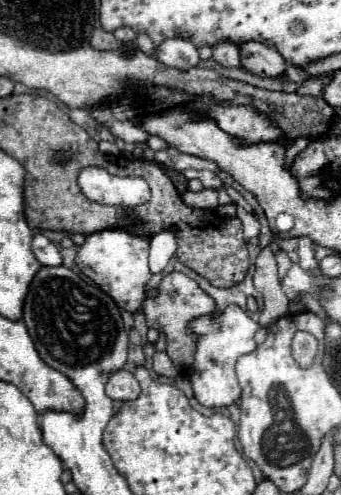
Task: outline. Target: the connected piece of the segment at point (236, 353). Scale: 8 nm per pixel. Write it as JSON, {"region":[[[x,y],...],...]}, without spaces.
{"region":[[[229,305],[223,311],[215,311],[211,315],[203,315],[199,319],[193,319],[189,323],[189,331],[197,337],[197,349],[195,349],[195,359],[187,367],[185,375],[189,377],[195,399],[205,405],[205,407],[229,407],[239,401],[241,397],[241,387],[237,383],[235,375],[235,361],[245,355],[255,351],[255,341],[253,335],[259,329],[259,325],[249,317],[247,311],[243,311],[237,305]]]}

